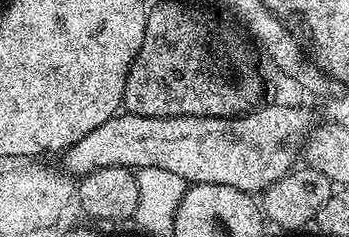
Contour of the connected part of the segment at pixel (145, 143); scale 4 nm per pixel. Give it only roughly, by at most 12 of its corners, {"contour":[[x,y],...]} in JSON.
{"contour":[[112,115],[63,152],[84,177],[168,169],[264,193],[294,170],[313,115]]}

